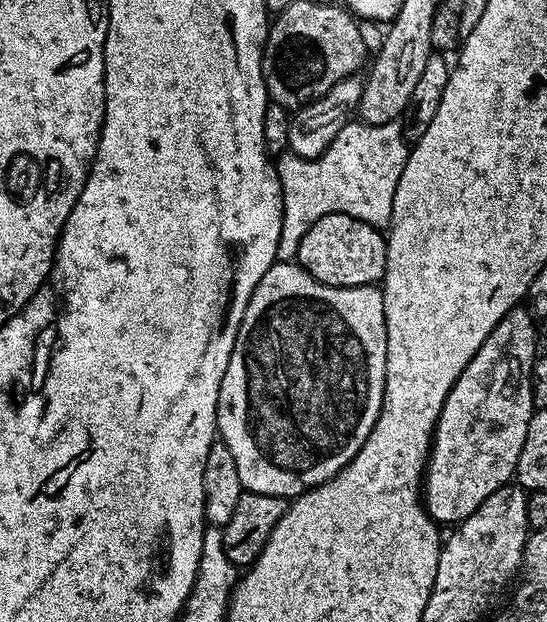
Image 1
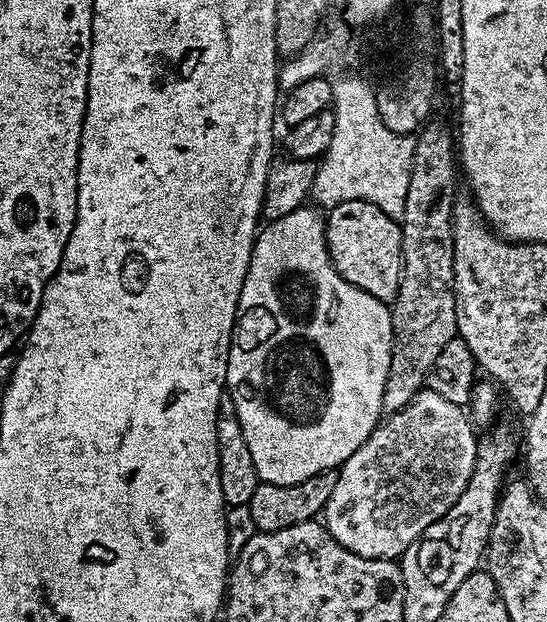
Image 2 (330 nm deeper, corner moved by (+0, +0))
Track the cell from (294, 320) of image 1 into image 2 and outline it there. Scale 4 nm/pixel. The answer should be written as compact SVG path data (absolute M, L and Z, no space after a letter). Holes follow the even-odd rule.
M305 206L286 214L282 218L265 223L256 233L256 245L252 248L250 266L246 270L246 282L242 286L240 301L236 307L236 325L232 331L230 358L226 370L227 395L234 402L234 410L238 410L238 422L242 422L242 434L246 434L246 446L250 446L250 458L254 458L254 470L258 470L261 481L265 484L290 486L294 482L302 482L325 468L339 469L341 464L370 438L370 434L380 423L384 407L382 406L382 390L386 386L386 374L390 370L390 354L392 353L392 314L389 305L383 300L366 294L366 290L358 290L350 282L346 282L336 272L328 253L328 243L324 226L325 217L315 207Z

